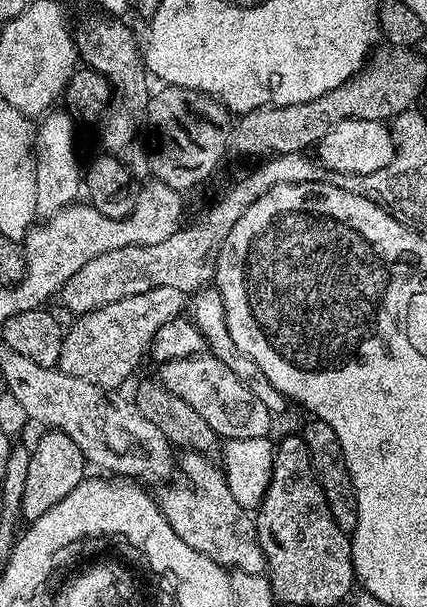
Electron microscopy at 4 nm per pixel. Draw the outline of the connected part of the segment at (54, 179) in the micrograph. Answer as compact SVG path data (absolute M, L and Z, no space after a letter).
M50 111L42 116L34 130L34 155L37 183L37 215L47 219L67 205L74 204L83 191L83 165L79 163L76 122L67 111Z

